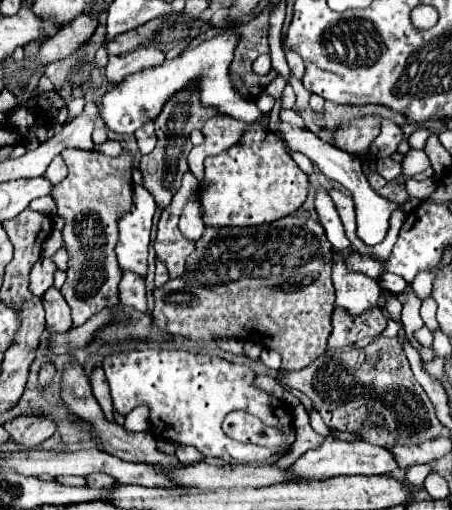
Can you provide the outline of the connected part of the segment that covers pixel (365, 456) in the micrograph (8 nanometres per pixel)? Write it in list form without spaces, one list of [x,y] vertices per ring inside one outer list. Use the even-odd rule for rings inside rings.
[[[318,412],[310,414],[310,424],[318,434],[324,436],[324,442],[320,448],[308,450],[306,454],[302,454],[296,460],[296,464],[288,468],[288,470],[294,470],[294,474],[298,474],[298,480],[326,480],[330,476],[350,476],[350,474],[366,474],[366,476],[390,474],[394,468],[398,468],[394,458],[390,458],[390,454],[386,454],[382,446],[374,446],[368,442],[346,442],[346,440],[334,438],[332,428],[318,416]]]

